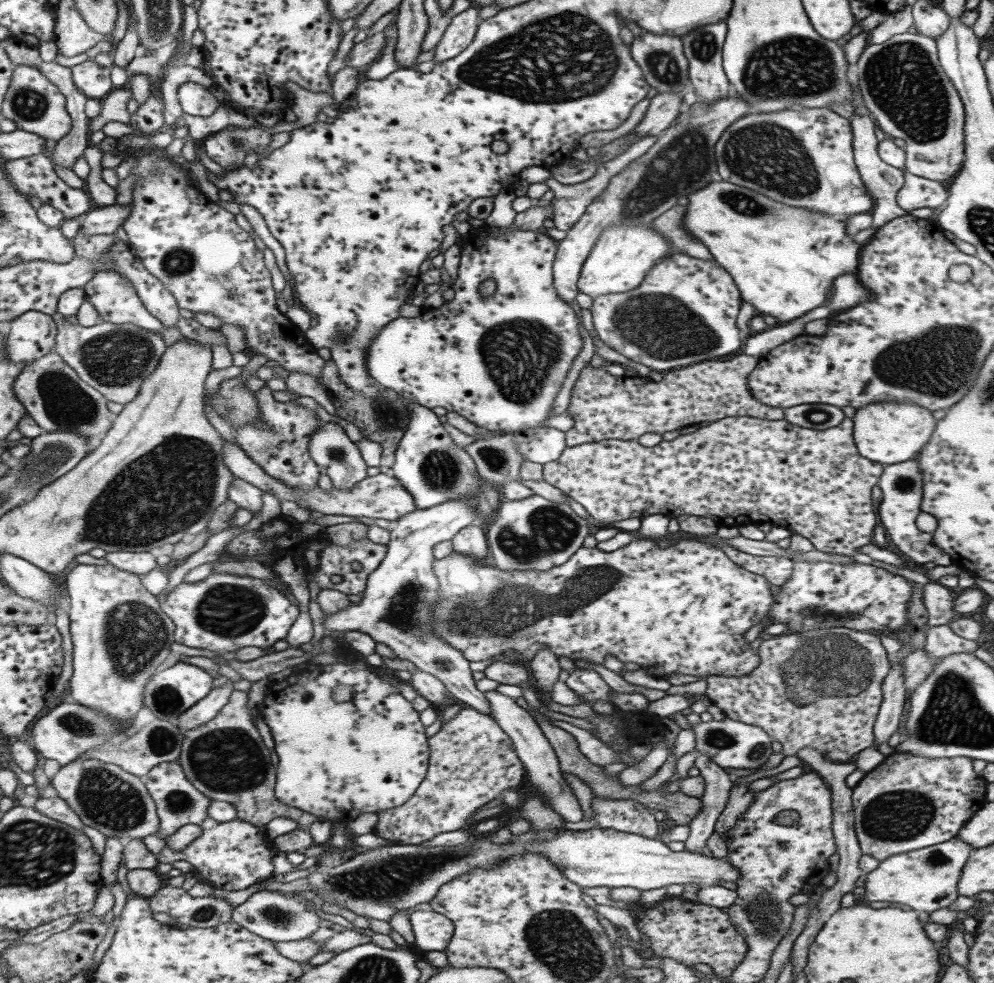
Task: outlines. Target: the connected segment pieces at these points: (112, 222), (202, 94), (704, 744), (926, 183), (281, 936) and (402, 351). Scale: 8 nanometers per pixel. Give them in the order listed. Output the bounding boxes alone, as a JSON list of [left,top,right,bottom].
[[77,203,132,235],[176,82,219,116],[669,713,772,768],[896,169,948,214],[231,889,322,943],[365,229,581,434]]

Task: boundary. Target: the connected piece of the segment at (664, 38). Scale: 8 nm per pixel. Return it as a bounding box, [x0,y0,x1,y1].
[630,30,688,94]

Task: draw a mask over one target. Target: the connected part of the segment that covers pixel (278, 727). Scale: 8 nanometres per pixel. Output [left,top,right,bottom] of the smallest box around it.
[258,663,428,820]

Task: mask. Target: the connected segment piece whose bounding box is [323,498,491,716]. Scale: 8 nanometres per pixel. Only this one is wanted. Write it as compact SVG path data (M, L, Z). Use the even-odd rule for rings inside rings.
M465 498L447 500L443 504L415 510L397 520L397 526L389 532L385 556L381 563L367 576L359 603L349 602L339 612L323 612L326 633L359 631L368 634L375 642L385 644L401 660L409 660L418 670L437 677L448 693L467 706L491 716L484 694L477 690L471 678L469 662L462 652L451 648L434 634L432 612L438 603L437 578L433 573L432 555L434 544L451 537L463 527L478 522L478 517Z

